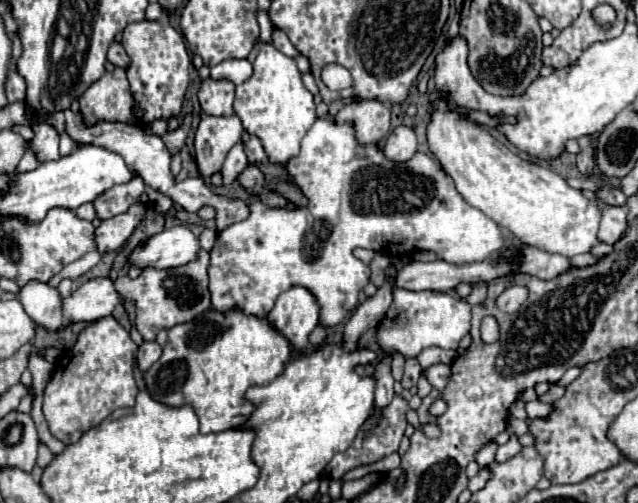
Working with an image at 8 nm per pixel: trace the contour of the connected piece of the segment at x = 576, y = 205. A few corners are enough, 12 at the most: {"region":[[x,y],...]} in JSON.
{"region":[[428,92],[428,148],[520,242],[576,256],[606,204]]}

